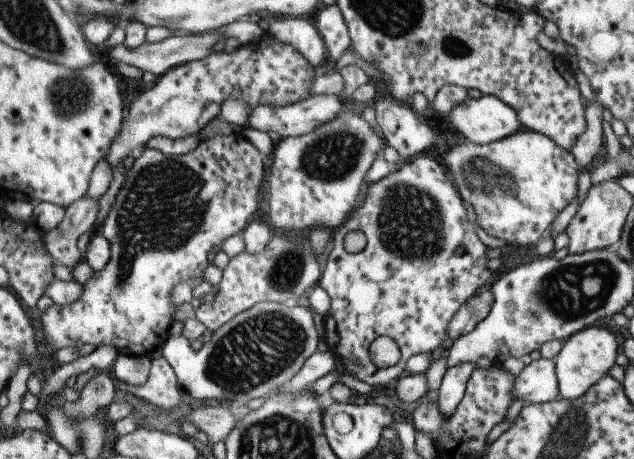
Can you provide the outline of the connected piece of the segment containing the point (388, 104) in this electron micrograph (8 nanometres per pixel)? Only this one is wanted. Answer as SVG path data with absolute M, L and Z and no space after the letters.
M389 96L381 98L376 104L371 103L371 106L377 123L375 128L382 135L386 144L392 146L399 153L400 162L409 160L417 156L417 154L421 154L426 148L436 144L436 136L433 134L433 130L427 127L424 120L417 117L417 115L415 116L411 106L407 106L407 104L399 102L399 100L393 100Z

